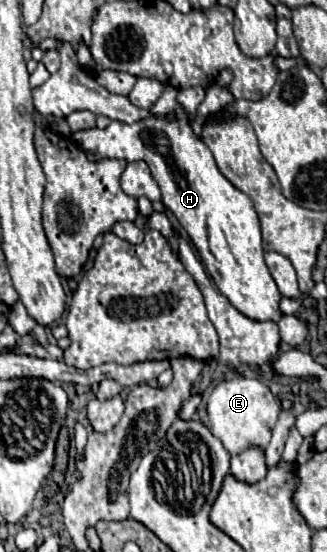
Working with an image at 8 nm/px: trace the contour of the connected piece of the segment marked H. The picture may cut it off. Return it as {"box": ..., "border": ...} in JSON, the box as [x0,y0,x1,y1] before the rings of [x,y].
{"box":[74,86,282,322],"border":[[[166,86],[164,90],[160,100],[150,108],[148,118],[134,124],[114,120],[104,130],[92,128],[76,132],[74,140],[84,152],[98,152],[102,158],[120,158],[126,162],[144,160],[162,190],[162,204],[188,232],[218,290],[244,316],[258,322],[278,322],[282,318],[282,294],[264,262],[260,222],[254,204],[220,174],[210,148],[192,132],[190,116],[178,108],[178,90],[174,86]]]}

